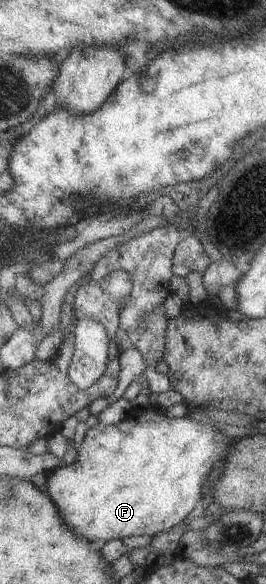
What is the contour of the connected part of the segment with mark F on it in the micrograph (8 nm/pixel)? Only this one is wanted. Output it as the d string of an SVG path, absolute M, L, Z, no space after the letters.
M132 407L131 412L117 424L92 425L75 448L75 461L69 467L59 467L45 473L45 493L54 505L61 524L90 544L142 534L153 536L166 533L190 516L189 512L194 510L196 501L204 491L210 468L216 460L225 458L234 442L217 432L214 425L216 423L192 422L185 415L169 418L163 411L144 411L142 407Z

